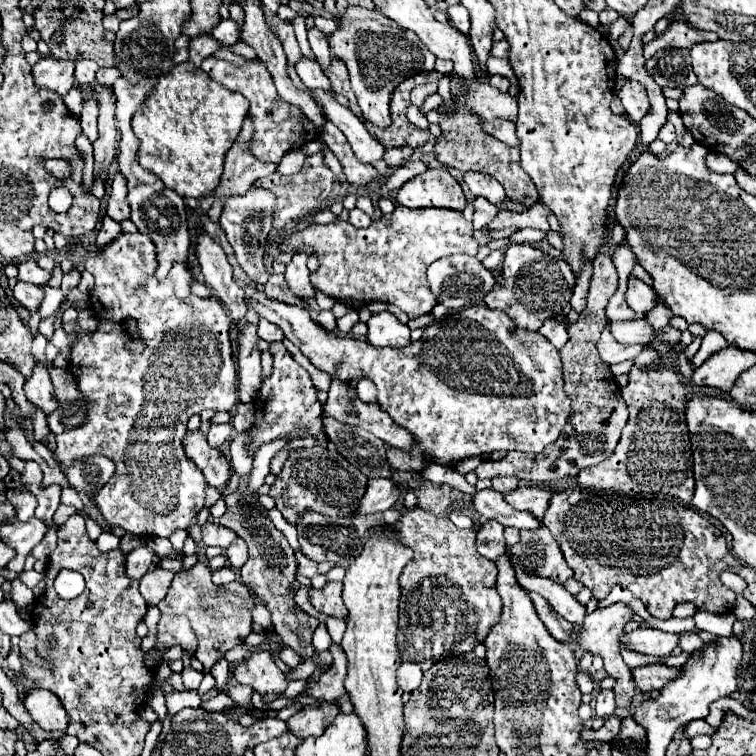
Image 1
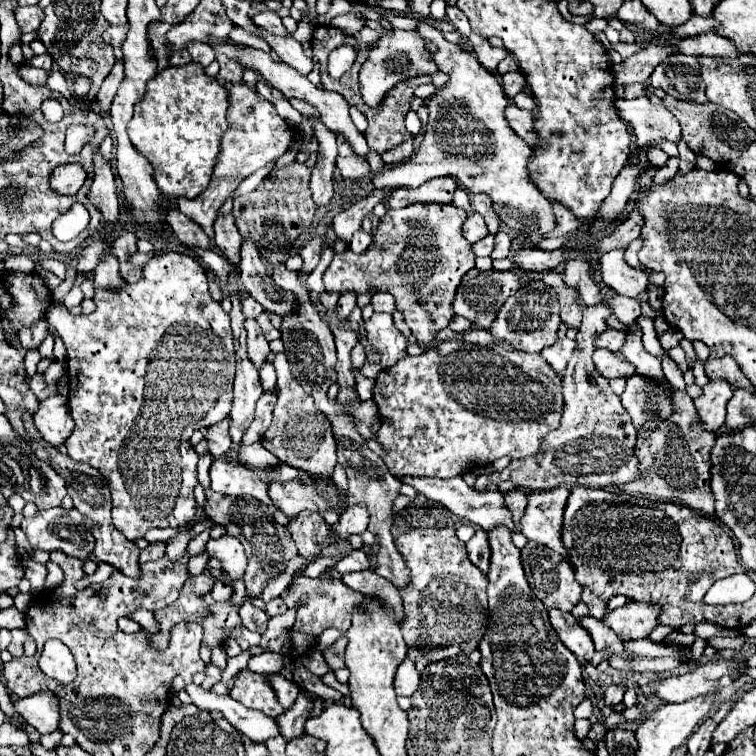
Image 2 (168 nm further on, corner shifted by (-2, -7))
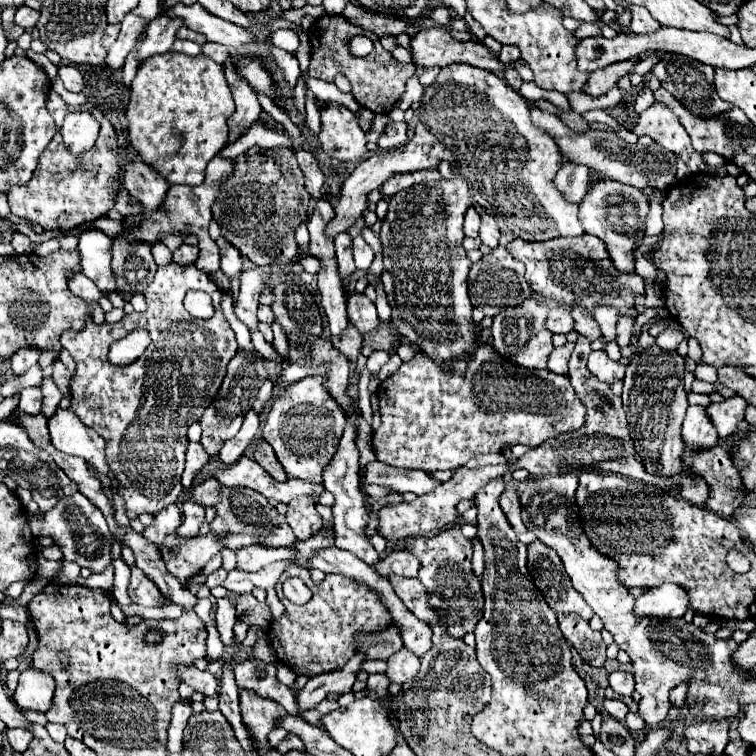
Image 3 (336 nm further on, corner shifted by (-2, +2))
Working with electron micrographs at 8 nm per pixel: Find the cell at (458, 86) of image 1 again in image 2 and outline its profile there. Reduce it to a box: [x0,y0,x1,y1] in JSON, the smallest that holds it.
[506,103,538,145]

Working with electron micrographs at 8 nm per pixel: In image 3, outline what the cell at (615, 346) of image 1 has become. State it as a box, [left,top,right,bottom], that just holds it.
[588,350,626,384]

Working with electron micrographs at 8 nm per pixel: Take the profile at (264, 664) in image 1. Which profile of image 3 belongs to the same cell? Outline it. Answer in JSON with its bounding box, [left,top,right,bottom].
[240,688,286,754]

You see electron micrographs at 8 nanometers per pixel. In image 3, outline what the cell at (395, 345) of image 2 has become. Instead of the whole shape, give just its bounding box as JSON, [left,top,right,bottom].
[348,292,380,336]

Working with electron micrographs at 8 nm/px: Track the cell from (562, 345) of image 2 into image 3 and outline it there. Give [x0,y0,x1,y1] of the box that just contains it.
[548,342,574,374]

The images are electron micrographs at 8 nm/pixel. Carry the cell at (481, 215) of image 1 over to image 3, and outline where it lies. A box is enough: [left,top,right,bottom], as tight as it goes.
[464,208,480,238]

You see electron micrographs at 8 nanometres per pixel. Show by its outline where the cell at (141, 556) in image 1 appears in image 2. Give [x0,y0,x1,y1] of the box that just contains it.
[140,543,166,563]

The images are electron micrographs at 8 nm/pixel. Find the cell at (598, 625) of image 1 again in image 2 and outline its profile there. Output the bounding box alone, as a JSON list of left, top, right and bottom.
[604,601,662,639]

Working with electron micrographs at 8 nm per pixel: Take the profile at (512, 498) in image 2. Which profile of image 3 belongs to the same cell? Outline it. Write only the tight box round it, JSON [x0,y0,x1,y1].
[500,488,526,532]

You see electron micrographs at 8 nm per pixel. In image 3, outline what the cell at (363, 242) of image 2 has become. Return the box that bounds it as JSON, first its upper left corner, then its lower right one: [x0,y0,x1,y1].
[352,236,374,270]

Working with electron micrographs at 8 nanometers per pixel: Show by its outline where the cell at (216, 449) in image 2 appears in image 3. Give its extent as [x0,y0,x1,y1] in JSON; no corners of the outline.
[200,350,268,458]

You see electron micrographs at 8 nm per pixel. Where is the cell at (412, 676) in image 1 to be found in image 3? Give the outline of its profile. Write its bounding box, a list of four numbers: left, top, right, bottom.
[386,648,420,684]

